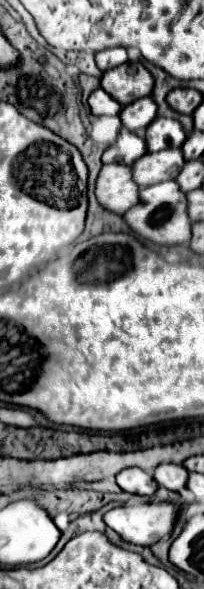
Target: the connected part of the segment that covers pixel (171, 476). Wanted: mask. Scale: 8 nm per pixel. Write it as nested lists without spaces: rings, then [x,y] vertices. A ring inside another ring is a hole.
[[[160,464],[154,472],[154,478],[160,486],[174,490],[174,492],[180,492],[186,486],[188,470],[180,464]]]

